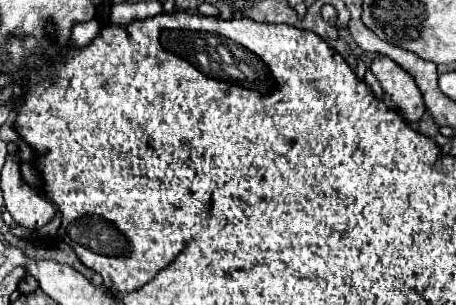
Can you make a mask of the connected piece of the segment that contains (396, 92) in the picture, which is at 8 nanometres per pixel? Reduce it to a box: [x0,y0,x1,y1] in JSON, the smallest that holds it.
[370,55,426,121]

